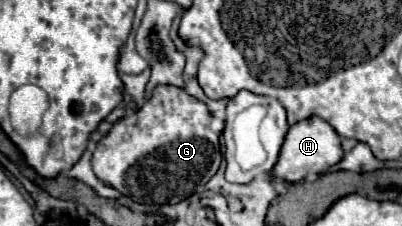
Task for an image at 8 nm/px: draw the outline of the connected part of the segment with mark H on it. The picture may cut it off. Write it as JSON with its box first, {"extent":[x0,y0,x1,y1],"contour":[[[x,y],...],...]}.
{"extent":[271,116,345,182],"contour":[[[311,116],[309,120],[301,120],[289,128],[281,154],[279,154],[279,162],[275,164],[271,176],[277,176],[285,182],[299,182],[309,172],[325,174],[331,166],[339,164],[343,160],[343,156],[345,156],[345,150],[341,146],[341,138],[333,130],[333,126],[325,124],[325,120],[321,120],[319,116]]]}

